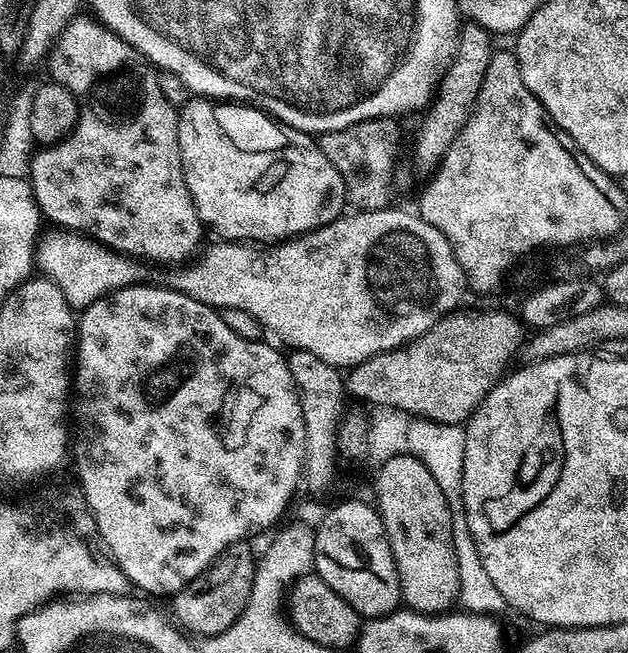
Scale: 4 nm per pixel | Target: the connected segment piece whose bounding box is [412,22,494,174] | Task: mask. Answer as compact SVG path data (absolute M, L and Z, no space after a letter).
M468 22L461 27L456 41L456 53L452 56L450 66L444 73L443 81L436 95L432 97L431 104L419 117L421 120L416 128L416 141L412 144L412 160L418 171L425 174L435 172L446 150L450 150L454 138L458 138L462 126L466 126L482 90L482 81L486 79L486 66L490 66L494 51L493 45L488 45L488 40L490 33L482 26Z

